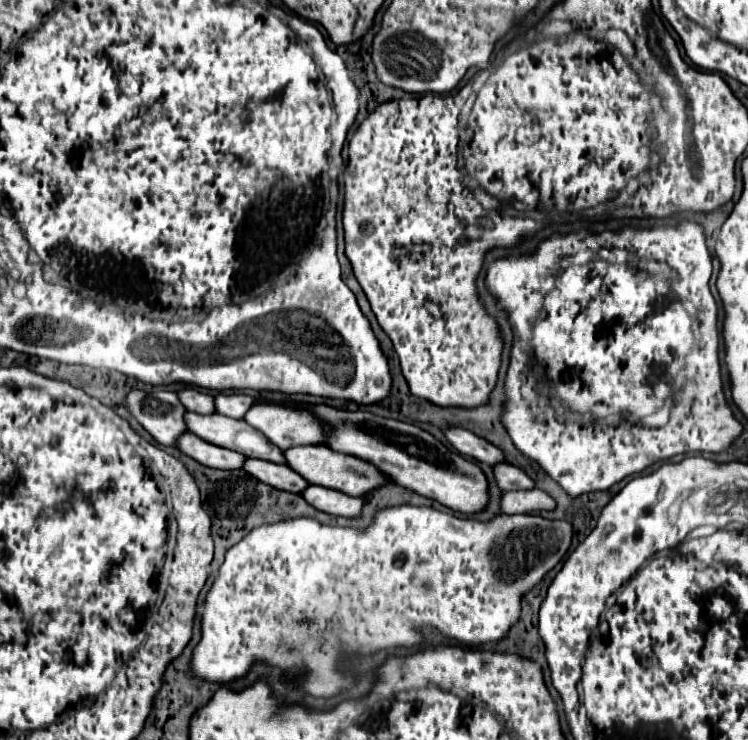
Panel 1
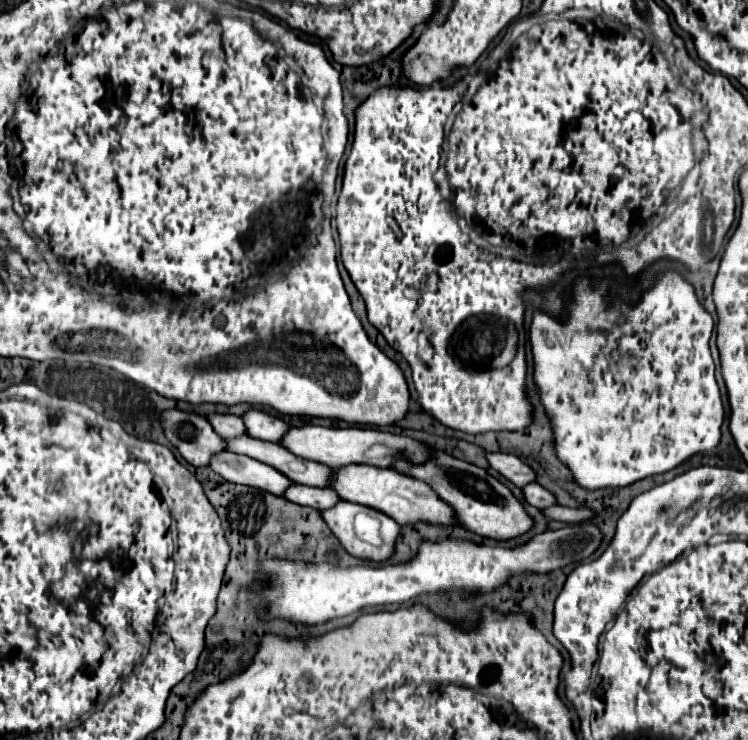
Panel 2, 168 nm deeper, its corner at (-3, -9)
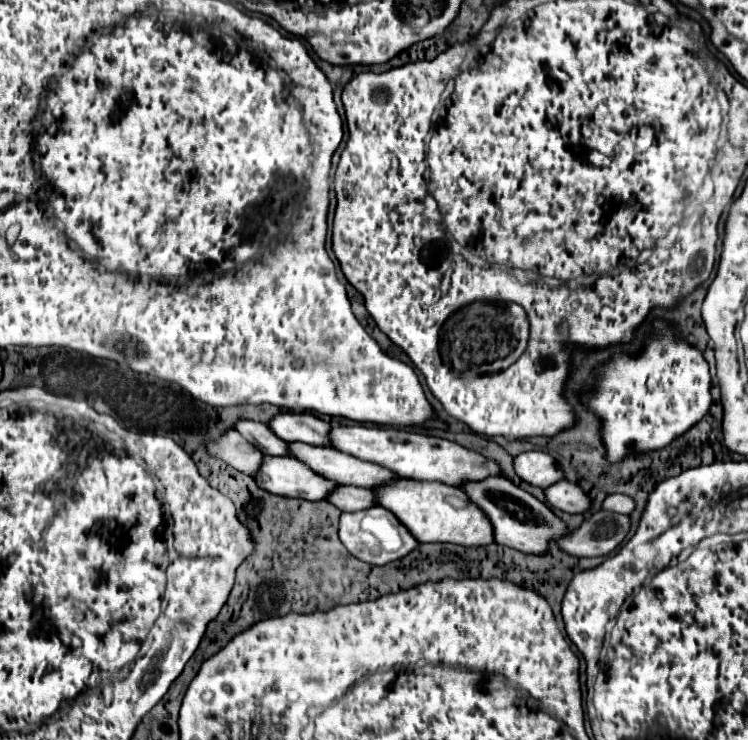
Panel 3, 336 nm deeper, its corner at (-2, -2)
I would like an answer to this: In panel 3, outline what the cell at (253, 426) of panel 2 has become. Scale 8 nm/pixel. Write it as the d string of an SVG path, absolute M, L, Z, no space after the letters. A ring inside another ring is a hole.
M280 413L278 417L272 417L266 425L282 439L282 441L302 441L308 445L328 445L326 433L330 431L330 425L316 415L308 413Z

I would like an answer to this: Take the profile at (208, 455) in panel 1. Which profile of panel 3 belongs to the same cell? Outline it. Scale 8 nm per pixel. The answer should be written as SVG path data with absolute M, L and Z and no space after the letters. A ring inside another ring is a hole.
M262 457L262 465L258 467L256 475L252 477L262 489L284 495L284 497L300 497L308 501L326 499L330 489L336 483L326 481L324 477L316 475L304 463L292 457Z

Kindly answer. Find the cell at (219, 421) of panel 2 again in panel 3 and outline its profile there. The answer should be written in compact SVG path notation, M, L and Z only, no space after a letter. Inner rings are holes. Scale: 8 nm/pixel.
M238 419L234 423L234 429L246 437L256 449L262 449L264 455L288 455L288 443L278 439L266 423L260 421L250 421L250 419Z

